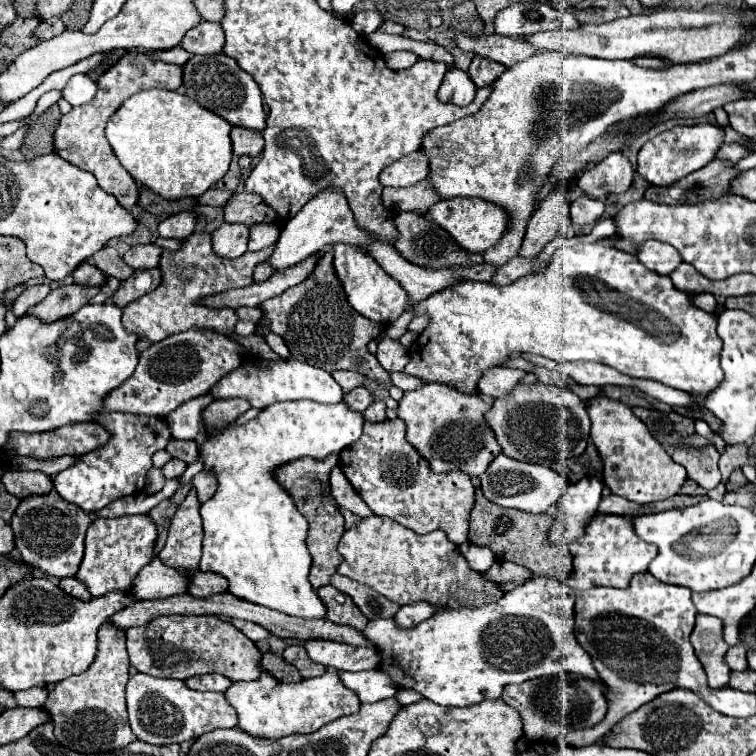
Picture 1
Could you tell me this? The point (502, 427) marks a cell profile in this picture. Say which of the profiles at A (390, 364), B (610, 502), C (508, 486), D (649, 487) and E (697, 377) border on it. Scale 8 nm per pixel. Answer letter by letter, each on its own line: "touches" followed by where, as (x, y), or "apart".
A: apart
B: apart
C: touches (525, 461)
D: touches (589, 421)
E: touches (508, 392)

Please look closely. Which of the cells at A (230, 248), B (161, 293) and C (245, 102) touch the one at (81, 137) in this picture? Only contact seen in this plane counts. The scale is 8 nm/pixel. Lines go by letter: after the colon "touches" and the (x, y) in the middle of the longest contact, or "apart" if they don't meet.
A: apart
B: apart
C: touches (182, 78)

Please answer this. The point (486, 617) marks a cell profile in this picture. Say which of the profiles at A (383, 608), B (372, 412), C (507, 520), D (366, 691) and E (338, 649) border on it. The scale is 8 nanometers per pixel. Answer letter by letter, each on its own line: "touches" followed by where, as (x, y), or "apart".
A: touches (381, 618)
B: apart
C: touches (550, 577)
D: touches (388, 678)
E: touches (378, 655)

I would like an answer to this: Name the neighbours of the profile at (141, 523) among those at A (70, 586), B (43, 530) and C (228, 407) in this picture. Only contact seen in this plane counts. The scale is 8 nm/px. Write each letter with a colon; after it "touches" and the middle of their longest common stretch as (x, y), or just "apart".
A: touches (84, 585)
B: touches (83, 547)
C: apart

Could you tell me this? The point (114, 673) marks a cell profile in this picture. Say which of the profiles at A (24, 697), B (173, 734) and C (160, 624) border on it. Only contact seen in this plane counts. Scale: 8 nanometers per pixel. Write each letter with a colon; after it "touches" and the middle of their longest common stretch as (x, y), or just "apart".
A: touches (45, 699)
B: touches (127, 708)
C: touches (127, 650)

